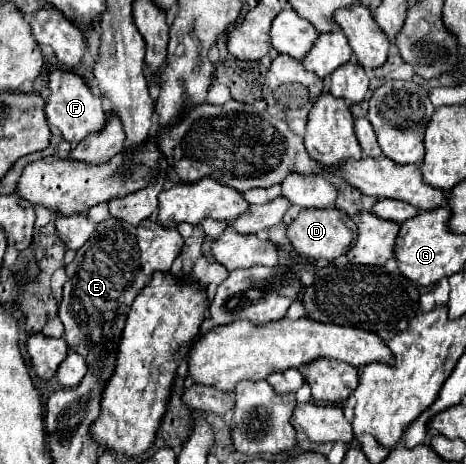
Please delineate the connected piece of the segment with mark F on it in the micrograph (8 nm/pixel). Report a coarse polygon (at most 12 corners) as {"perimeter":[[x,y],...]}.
{"perimeter":[[51,69],[49,125],[77,145],[105,127],[103,99],[79,75]]}

